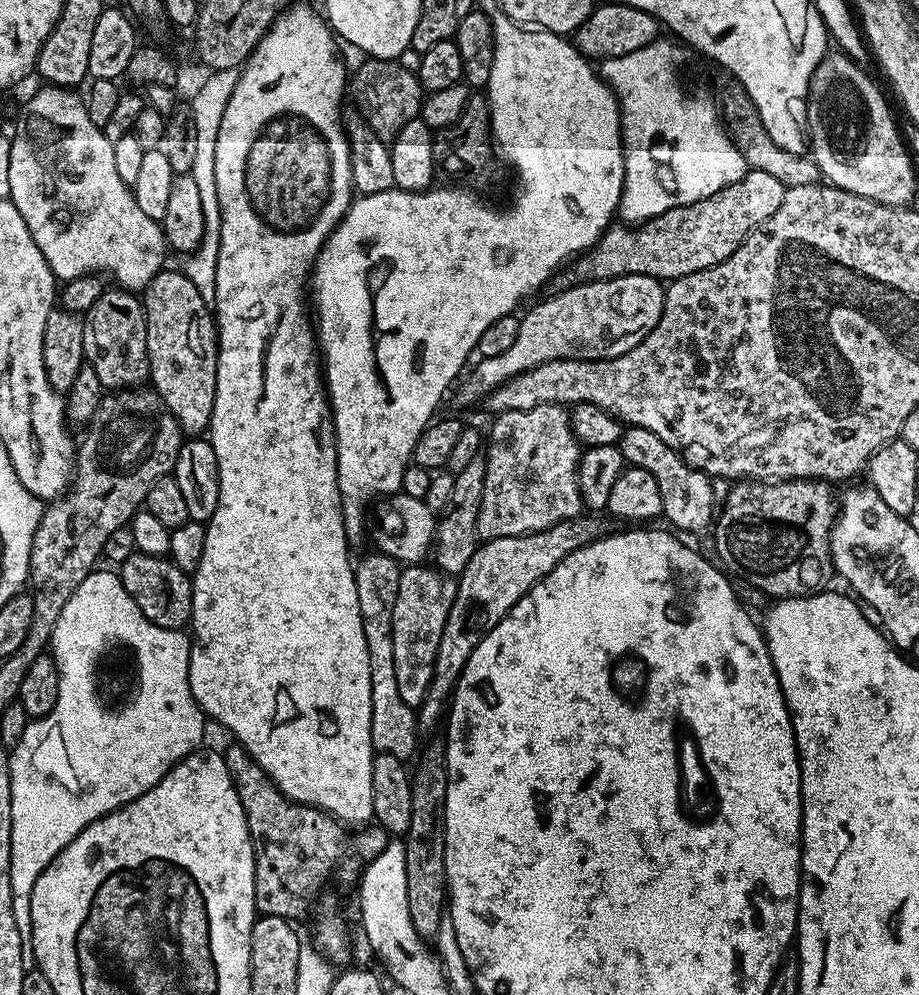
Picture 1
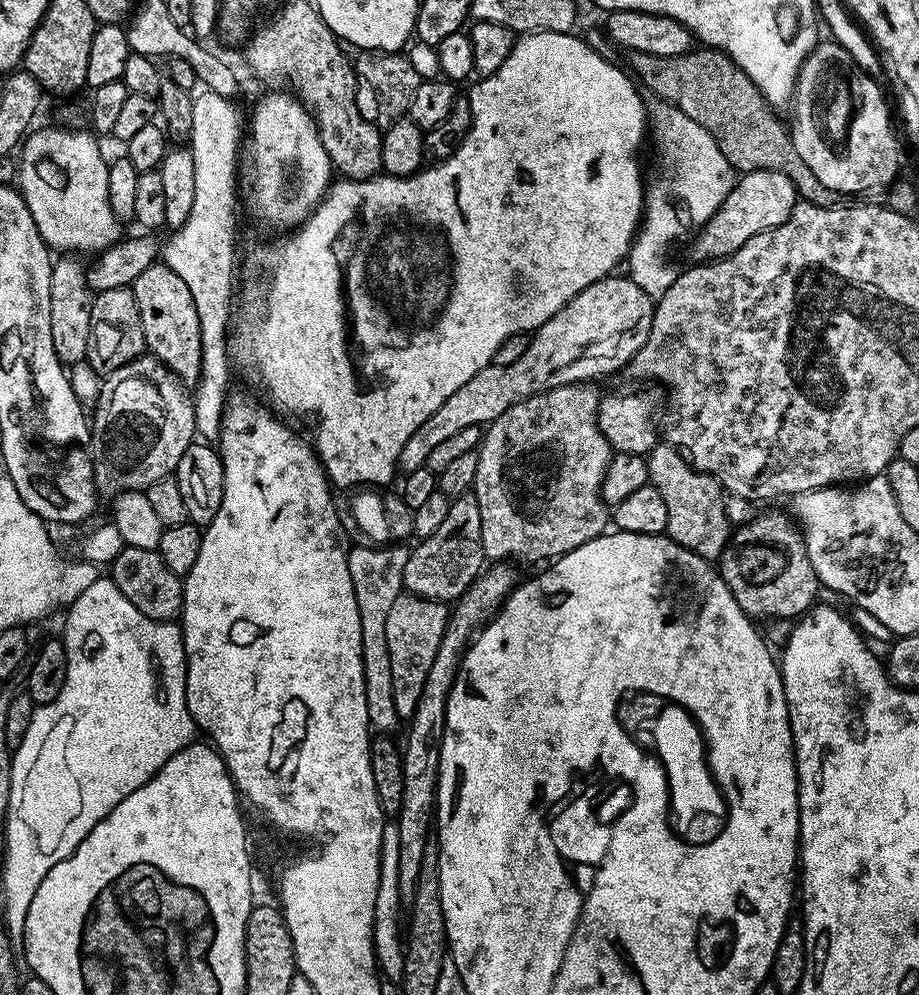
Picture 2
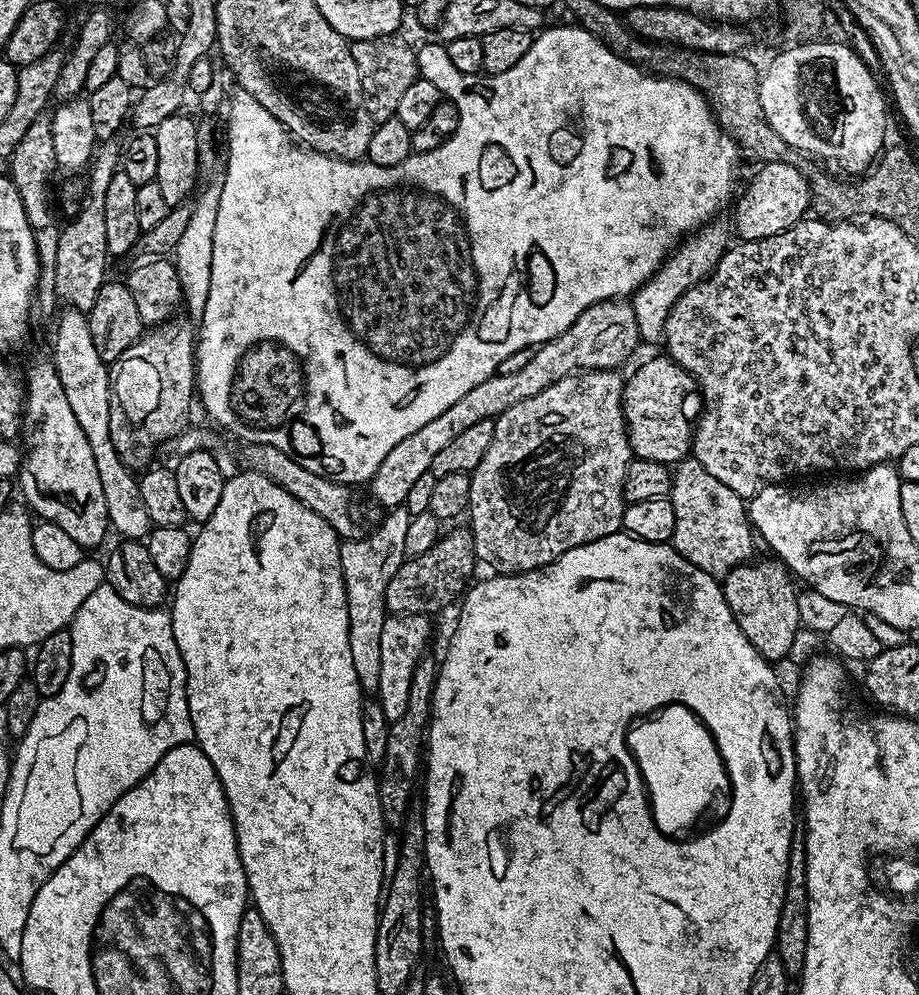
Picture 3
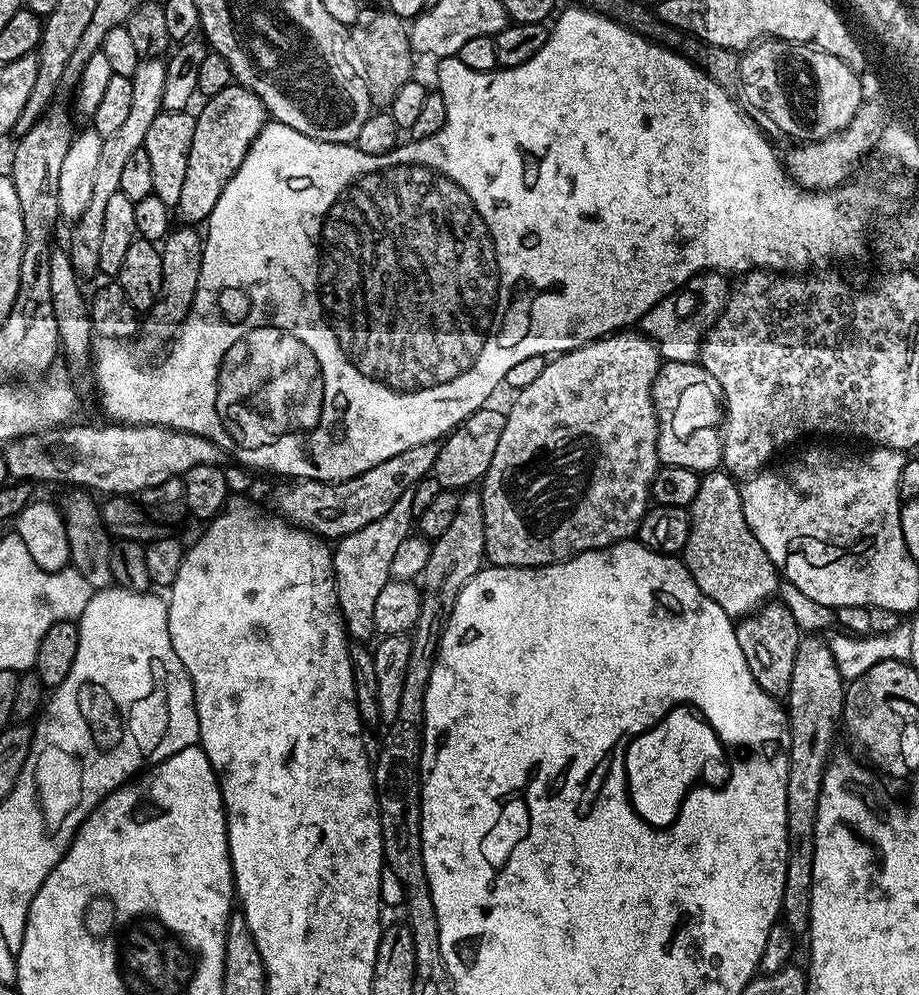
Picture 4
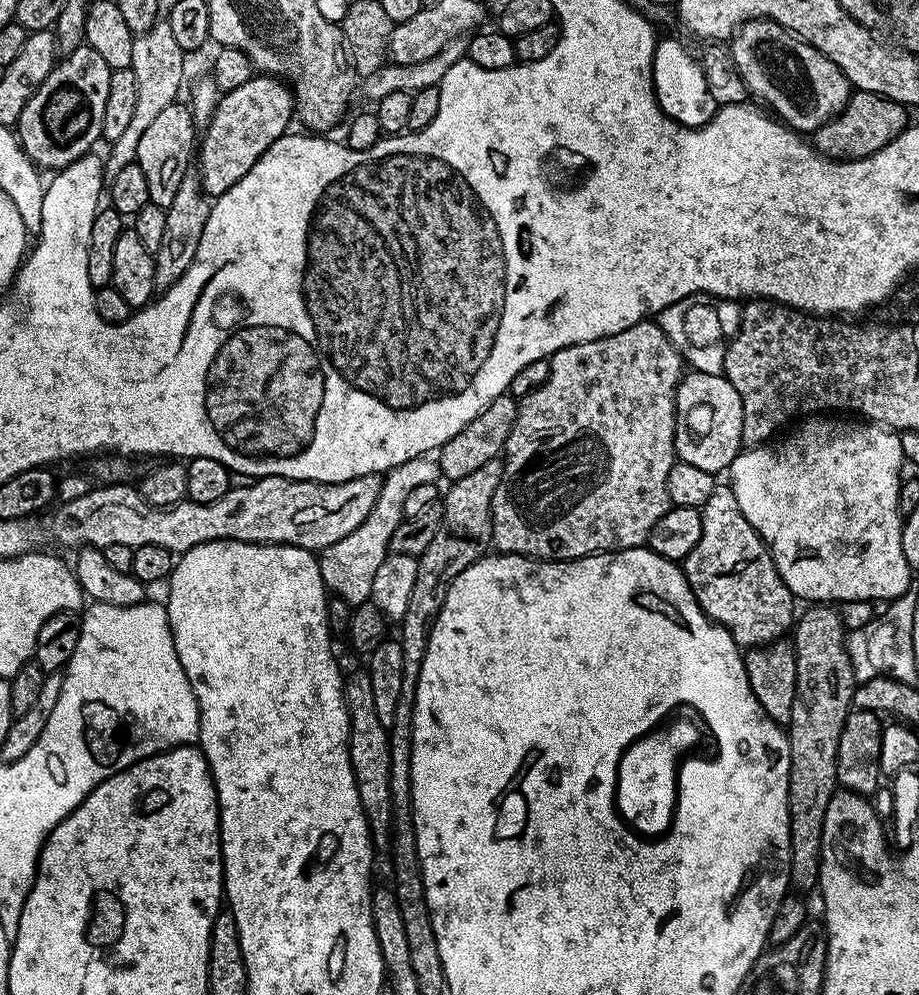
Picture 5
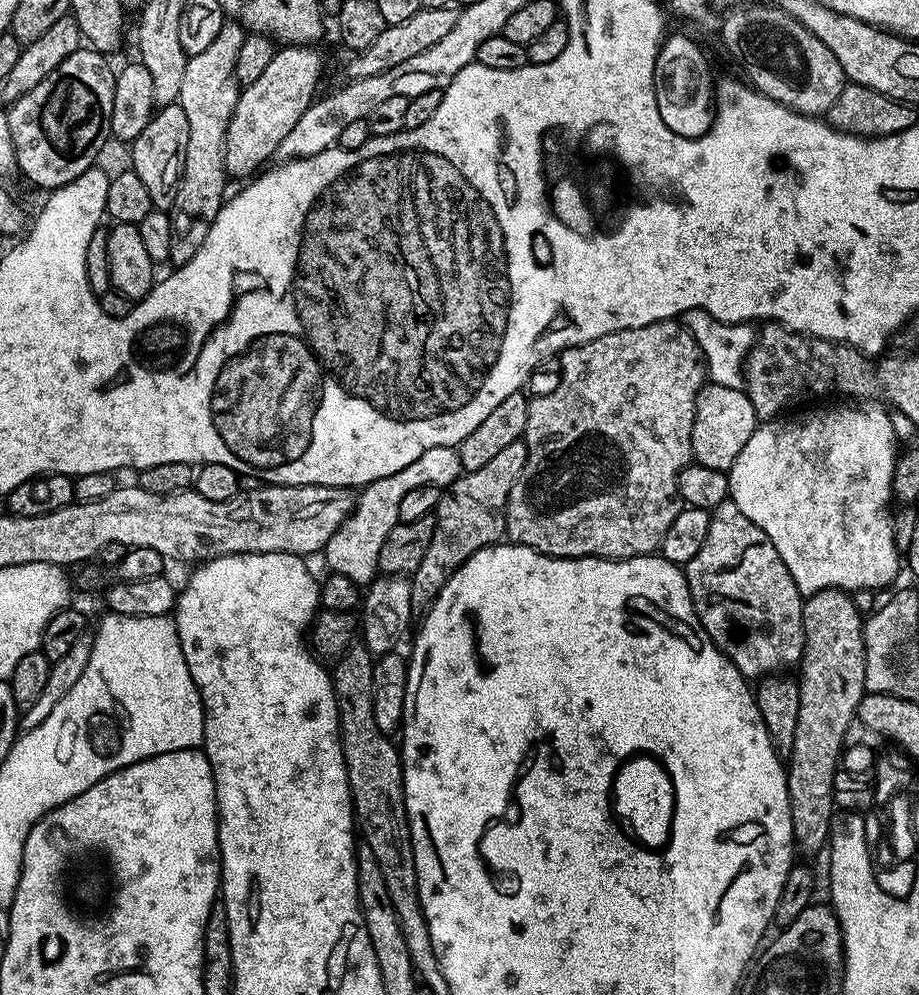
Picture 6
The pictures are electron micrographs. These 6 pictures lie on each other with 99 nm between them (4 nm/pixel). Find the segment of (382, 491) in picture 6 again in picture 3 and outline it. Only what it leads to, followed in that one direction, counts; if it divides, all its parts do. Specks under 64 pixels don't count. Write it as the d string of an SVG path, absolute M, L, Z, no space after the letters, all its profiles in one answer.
M403 506L391 509L385 516L388 517L373 532L369 531L360 540L346 540L340 545L342 578L346 586L346 606L350 618L350 658L354 658L354 670L358 674L360 687L368 694L375 694L378 690L378 670L382 667L382 654L378 651L378 645L382 642L382 626L386 615L386 586L390 586L390 578L394 578L394 574L398 574L404 565L406 526L410 519L408 509Z

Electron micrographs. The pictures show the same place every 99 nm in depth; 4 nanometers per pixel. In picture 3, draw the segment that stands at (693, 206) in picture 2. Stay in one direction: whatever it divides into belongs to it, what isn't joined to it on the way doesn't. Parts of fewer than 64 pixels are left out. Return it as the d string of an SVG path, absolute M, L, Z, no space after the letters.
M705 226L695 234L685 236L676 245L676 251L669 255L668 259L660 265L660 269L631 297L630 303L634 310L634 318L638 318L640 339L645 345L647 343L659 345L663 341L666 318L674 302L678 302L678 298L682 298L682 294L686 294L690 286L694 286L700 280L705 280L724 256L730 240L727 240L718 229L712 227Z

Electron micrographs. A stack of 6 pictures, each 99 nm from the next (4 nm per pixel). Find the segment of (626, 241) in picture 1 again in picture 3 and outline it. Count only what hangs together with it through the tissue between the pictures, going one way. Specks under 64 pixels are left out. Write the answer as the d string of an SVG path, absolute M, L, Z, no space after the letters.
M770 162L757 167L756 177L736 204L736 232L741 241L761 240L790 230L809 215L812 195L802 173L786 162Z

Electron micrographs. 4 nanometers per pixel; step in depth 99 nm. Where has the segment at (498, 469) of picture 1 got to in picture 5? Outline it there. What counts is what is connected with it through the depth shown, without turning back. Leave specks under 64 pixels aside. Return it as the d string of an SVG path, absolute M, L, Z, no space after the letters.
M645 318L634 326L606 338L566 346L548 360L550 374L538 390L519 401L516 421L510 430L510 438L504 443L502 459L504 473L498 490L494 490L492 503L492 543L495 551L509 556L530 556L538 560L577 560L583 556L594 556L598 552L625 552L627 548L647 545L654 522L662 518L673 507L670 494L666 494L666 474L676 458L676 387L682 375L682 357L670 338L655 319Z

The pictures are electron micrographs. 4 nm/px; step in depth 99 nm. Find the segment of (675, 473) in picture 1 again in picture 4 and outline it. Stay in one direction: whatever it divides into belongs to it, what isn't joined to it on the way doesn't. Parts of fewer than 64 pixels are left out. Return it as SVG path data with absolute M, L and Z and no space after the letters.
M713 470L701 475L698 494L694 494L694 502L690 506L692 533L682 553L684 564L690 570L694 582L698 582L702 592L713 598L733 618L751 615L769 601L776 590L776 580L778 581L776 568L746 522L740 489L741 485L727 471Z

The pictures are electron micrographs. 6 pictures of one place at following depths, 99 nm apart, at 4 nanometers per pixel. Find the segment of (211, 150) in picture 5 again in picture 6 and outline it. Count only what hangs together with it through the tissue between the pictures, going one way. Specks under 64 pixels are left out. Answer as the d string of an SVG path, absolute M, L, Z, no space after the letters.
M316 46L281 47L259 78L243 85L224 143L224 171L229 177L248 178L259 173L269 163L267 160L276 156L282 138L294 130L294 122L298 122L298 118L302 118L317 99L316 87L324 68L320 50Z

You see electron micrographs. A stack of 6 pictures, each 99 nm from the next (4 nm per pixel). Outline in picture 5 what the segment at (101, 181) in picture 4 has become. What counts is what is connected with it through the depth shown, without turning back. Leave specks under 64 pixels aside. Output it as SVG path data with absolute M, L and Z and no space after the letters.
M157 19L153 28L136 36L131 68L138 82L138 103L134 106L134 118L130 126L126 126L122 138L111 141L109 148L112 149L104 160L105 177L111 178L114 174L118 174L118 170L133 164L143 132L154 123L154 118L158 118L158 113L166 110L166 106L177 103L179 96L176 95L184 84L184 60L186 60L186 54L174 39L174 33L170 30L167 19Z

